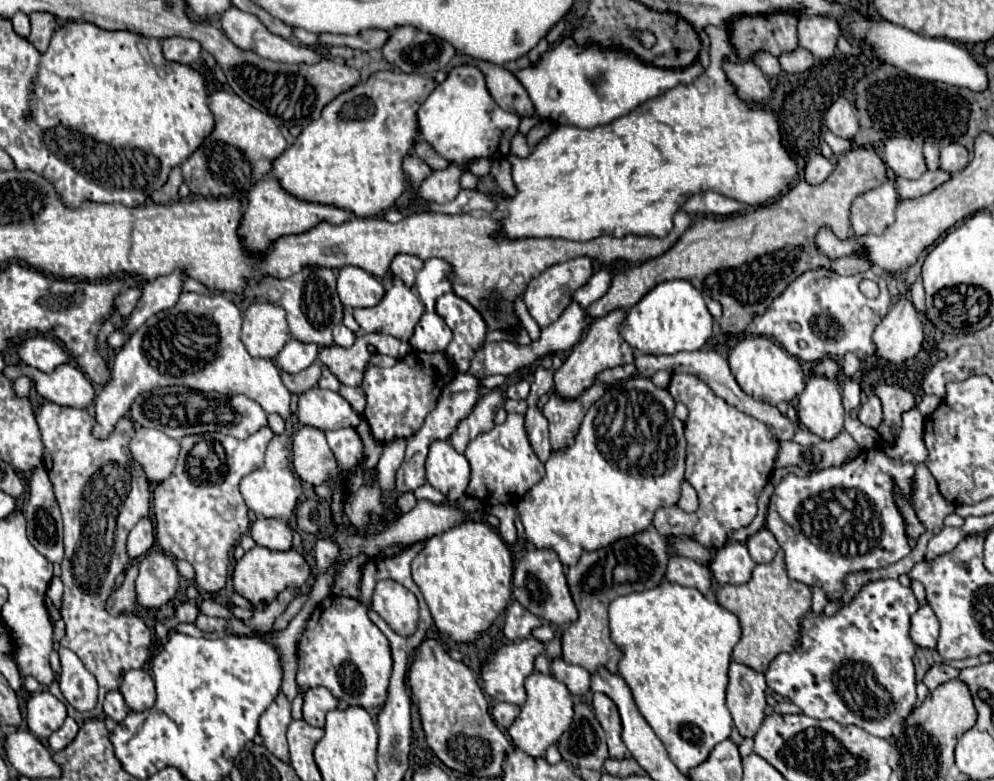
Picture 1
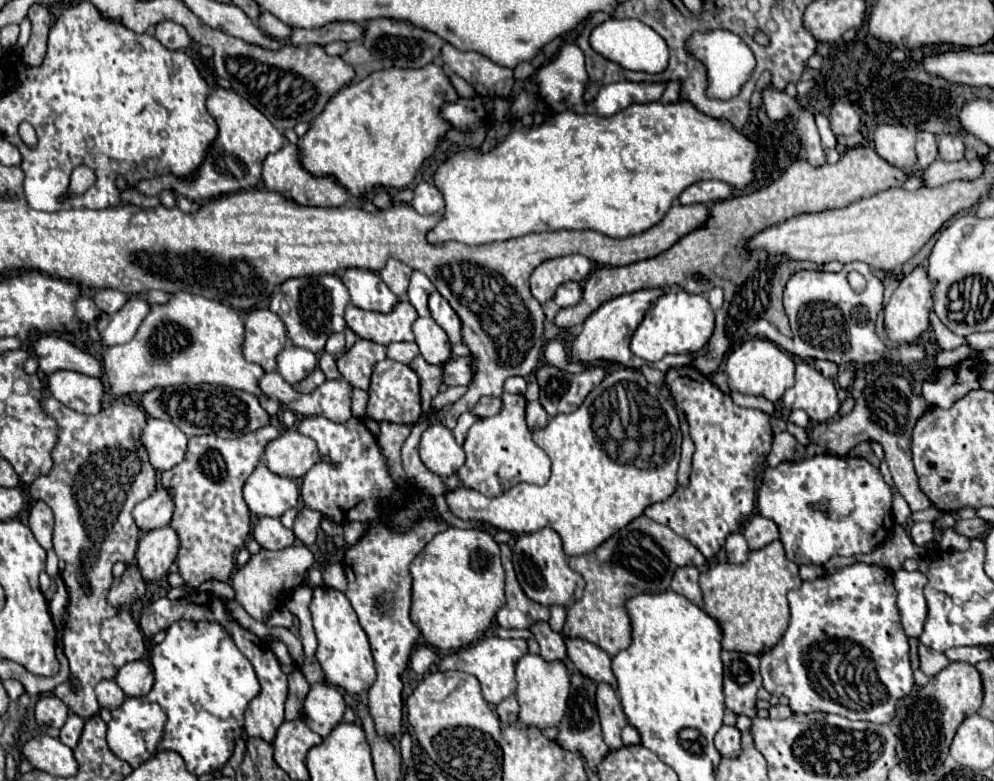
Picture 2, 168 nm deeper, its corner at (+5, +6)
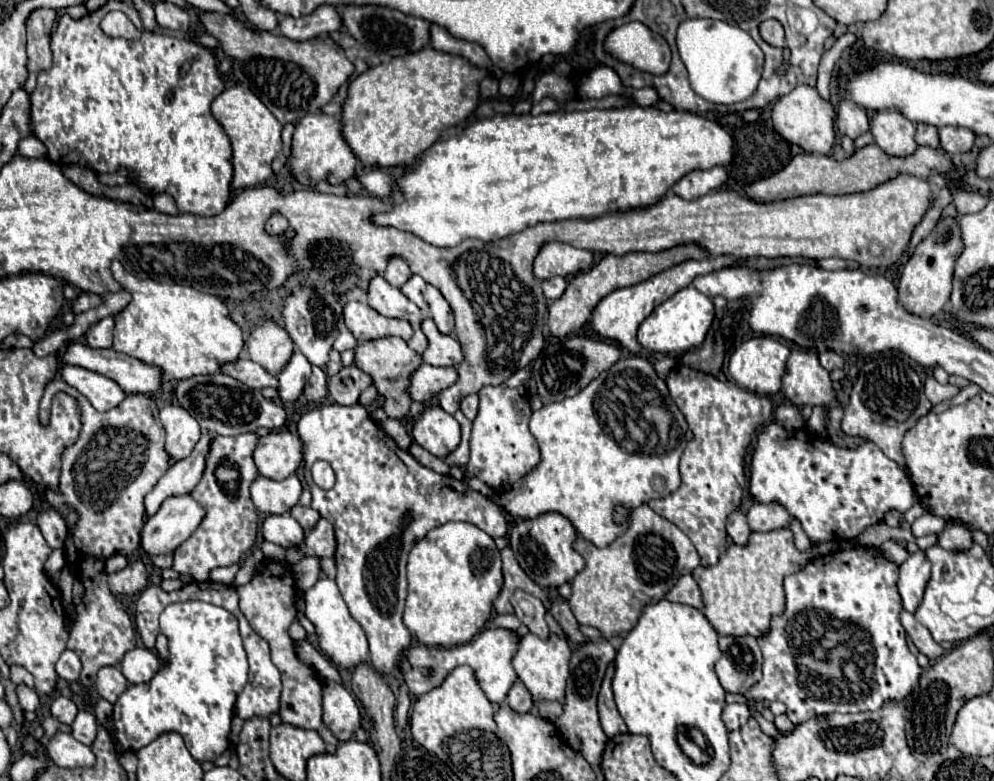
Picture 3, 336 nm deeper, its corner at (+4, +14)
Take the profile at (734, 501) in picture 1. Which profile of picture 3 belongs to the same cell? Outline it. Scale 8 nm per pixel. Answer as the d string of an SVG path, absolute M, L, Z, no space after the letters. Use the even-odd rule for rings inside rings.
M682 364L670 370L666 384L692 430L692 440L680 460L680 488L666 498L650 500L648 506L662 518L676 524L692 540L702 566L714 566L720 558L722 544L726 550L726 518L740 506L746 488L746 448L756 428L772 418L772 404L768 398L750 394L734 382L720 382L710 374Z

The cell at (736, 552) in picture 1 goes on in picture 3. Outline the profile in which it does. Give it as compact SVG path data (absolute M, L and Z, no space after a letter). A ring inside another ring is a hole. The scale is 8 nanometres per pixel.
M734 510L726 522L726 532L728 536L736 542L736 544L746 544L748 542L748 536L750 536L750 528L748 528L748 522L746 522L746 516L740 512L740 510Z

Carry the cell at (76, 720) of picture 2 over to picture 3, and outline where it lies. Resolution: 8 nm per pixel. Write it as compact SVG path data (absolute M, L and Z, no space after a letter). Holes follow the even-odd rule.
M80 710L72 724L72 736L76 740L80 740L82 744L92 744L96 738L96 732L98 732L98 722L96 722L94 714Z

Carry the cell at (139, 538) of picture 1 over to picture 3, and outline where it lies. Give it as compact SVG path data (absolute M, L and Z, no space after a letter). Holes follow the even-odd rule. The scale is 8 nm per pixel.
M204 432L198 440L196 448L188 458L182 458L170 466L170 470L158 480L154 490L146 496L146 512L148 516L156 514L160 504L174 494L188 494L202 478L206 468L206 456L212 444L212 434Z

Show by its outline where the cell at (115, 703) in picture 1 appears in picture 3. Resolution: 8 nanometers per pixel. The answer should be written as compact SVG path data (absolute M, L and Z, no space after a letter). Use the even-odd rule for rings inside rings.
M104 666L104 668L98 670L96 692L104 700L108 700L110 704L114 704L118 700L118 696L126 690L126 686L128 686L128 680L120 672L120 668L116 668L116 666Z

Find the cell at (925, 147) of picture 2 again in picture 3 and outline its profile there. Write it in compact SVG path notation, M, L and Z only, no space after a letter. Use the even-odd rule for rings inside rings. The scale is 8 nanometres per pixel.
M918 124L916 126L916 144L938 148L940 146L938 128L936 126L926 126L926 124Z

